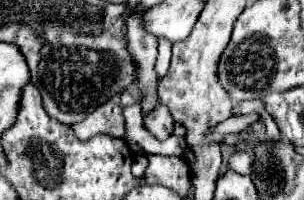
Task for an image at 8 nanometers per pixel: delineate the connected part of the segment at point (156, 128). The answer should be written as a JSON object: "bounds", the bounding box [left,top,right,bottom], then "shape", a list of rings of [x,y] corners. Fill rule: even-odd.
{"bounds":[144,103,174,141],"shape":[[[158,103],[152,111],[148,111],[148,113],[144,115],[144,125],[146,125],[146,129],[148,129],[158,141],[166,141],[166,139],[172,135],[174,121],[172,121],[170,111],[168,111],[162,103]]]}

